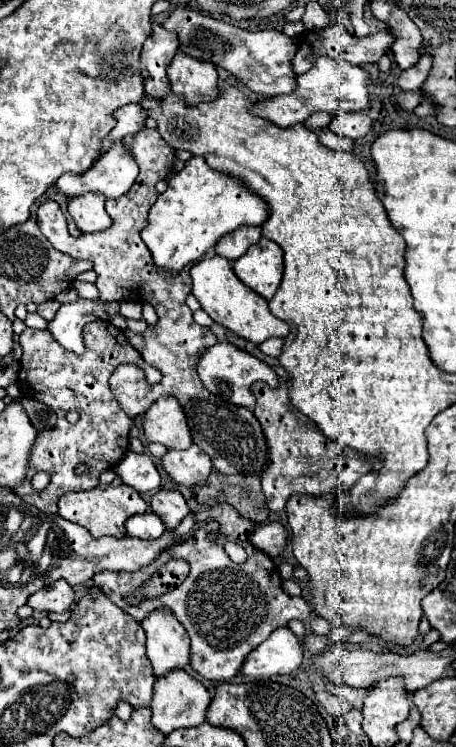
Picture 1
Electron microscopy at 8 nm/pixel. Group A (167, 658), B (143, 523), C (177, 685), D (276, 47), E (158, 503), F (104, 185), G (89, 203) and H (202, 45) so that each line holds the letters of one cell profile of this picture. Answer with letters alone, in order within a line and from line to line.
A
B
C
D H
E
F
G

